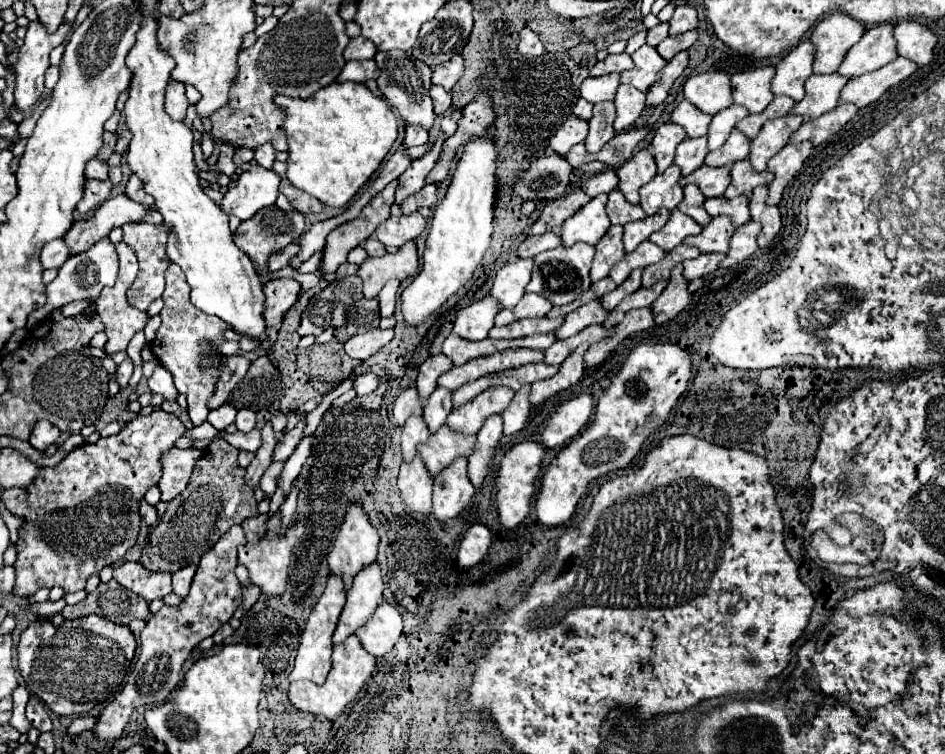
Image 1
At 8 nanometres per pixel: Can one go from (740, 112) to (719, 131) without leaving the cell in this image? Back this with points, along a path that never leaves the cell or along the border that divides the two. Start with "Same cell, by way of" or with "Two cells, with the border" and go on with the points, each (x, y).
Same cell, by way of (729, 117)

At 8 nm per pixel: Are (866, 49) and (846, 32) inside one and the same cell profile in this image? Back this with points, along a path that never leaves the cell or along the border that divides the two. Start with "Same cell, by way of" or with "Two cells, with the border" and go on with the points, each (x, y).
Two cells, with the border (838, 72), (846, 53), (858, 41), (861, 41), (862, 35), (864, 35), (868, 27)

